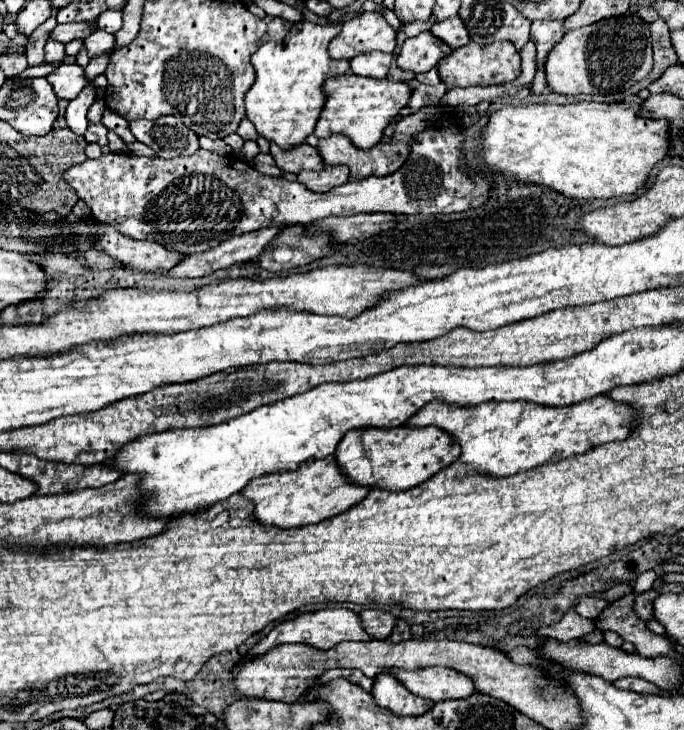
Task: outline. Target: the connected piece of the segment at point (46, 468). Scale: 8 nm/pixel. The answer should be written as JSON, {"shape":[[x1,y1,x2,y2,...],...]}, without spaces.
{"shape":[[22,454,20,464,18,464,18,458,14,456,14,472,20,472,22,478,28,478,36,484,36,496,76,492,88,486,100,488,120,478,120,472,106,468,104,464,102,466,100,464,94,464,94,466,62,464,62,462,40,460,32,454]]}

